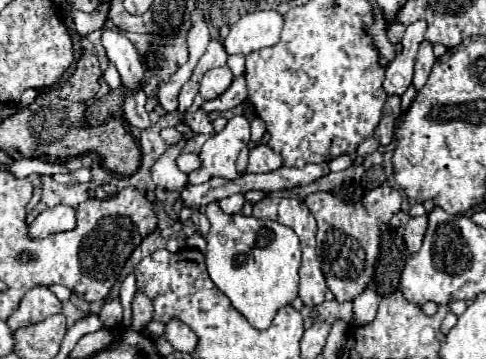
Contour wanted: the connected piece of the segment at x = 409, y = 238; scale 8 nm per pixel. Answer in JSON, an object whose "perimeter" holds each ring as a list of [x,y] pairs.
{"perimeter":[[[411,217],[409,223],[405,225],[405,245],[411,253],[419,251],[421,243],[423,243],[423,235],[427,229],[427,217]]]}

